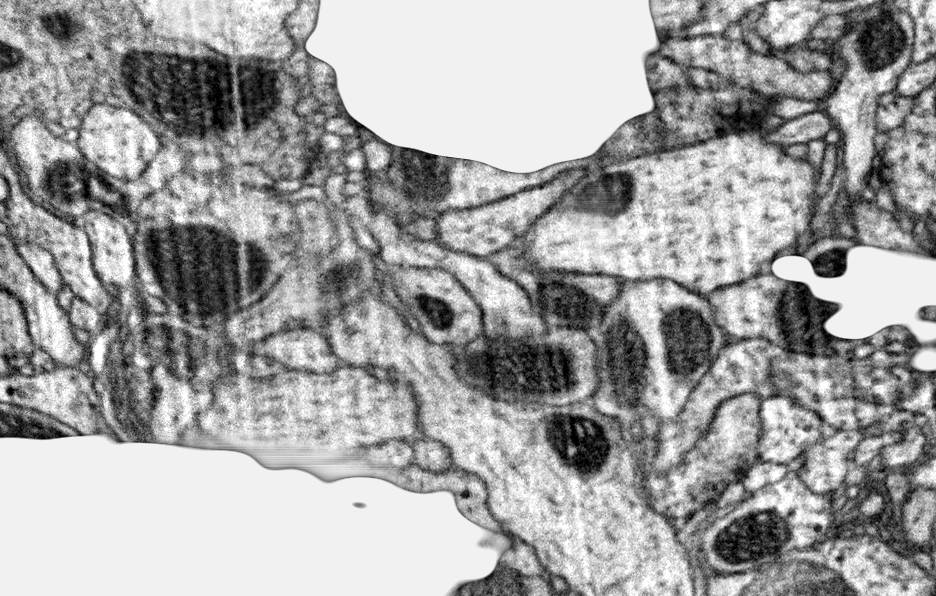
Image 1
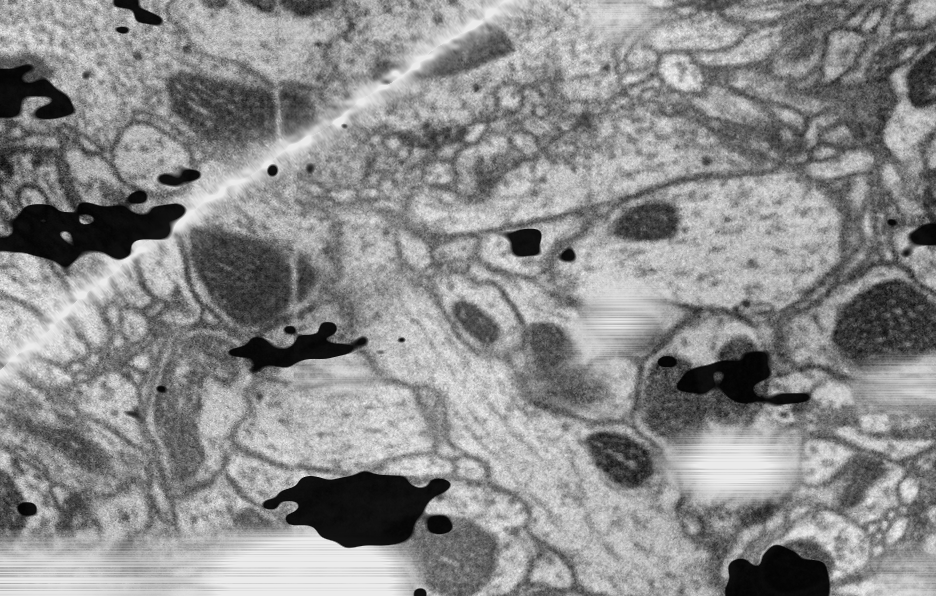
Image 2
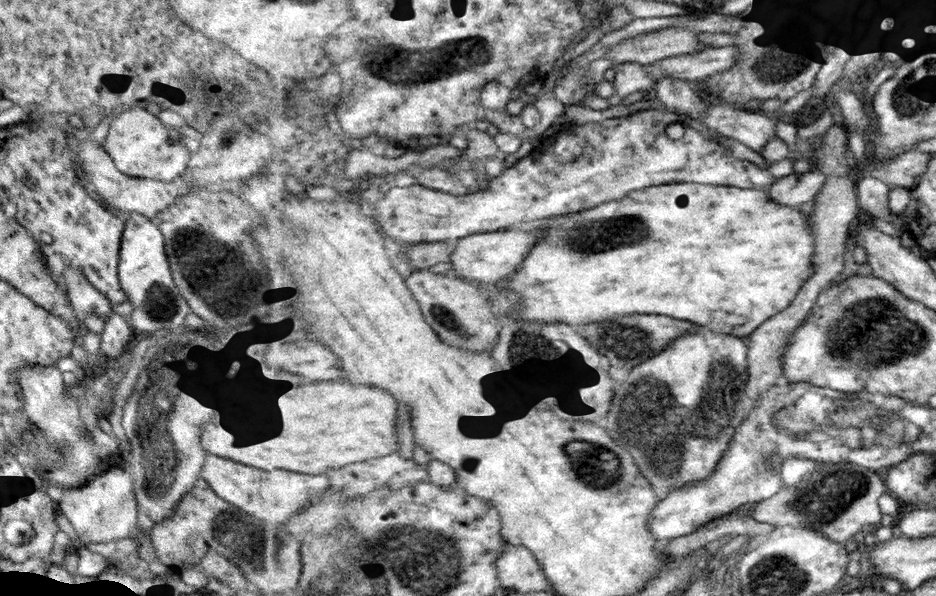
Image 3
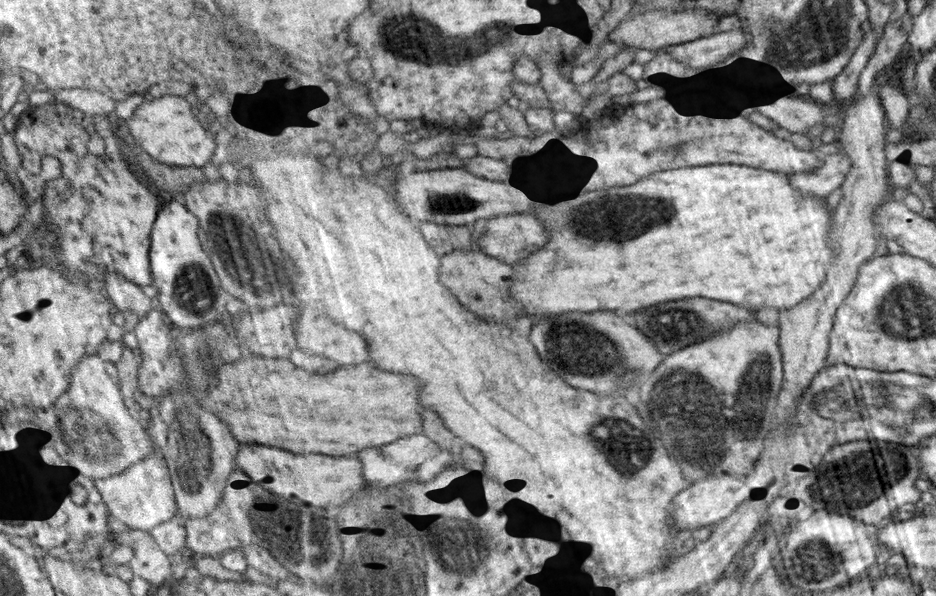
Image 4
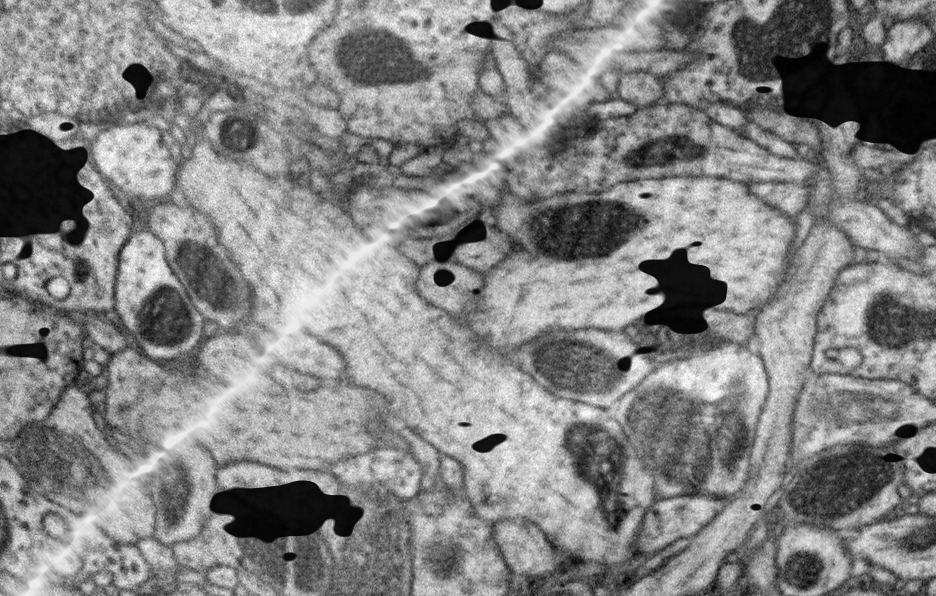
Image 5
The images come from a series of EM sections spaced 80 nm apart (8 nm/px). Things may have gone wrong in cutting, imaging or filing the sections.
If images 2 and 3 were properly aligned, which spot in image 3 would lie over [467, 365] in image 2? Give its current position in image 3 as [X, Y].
[447, 370]

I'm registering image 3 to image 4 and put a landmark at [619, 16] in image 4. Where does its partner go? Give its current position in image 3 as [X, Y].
[586, 33]

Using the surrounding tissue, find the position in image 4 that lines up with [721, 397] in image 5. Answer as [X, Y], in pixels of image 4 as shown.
[738, 388]

